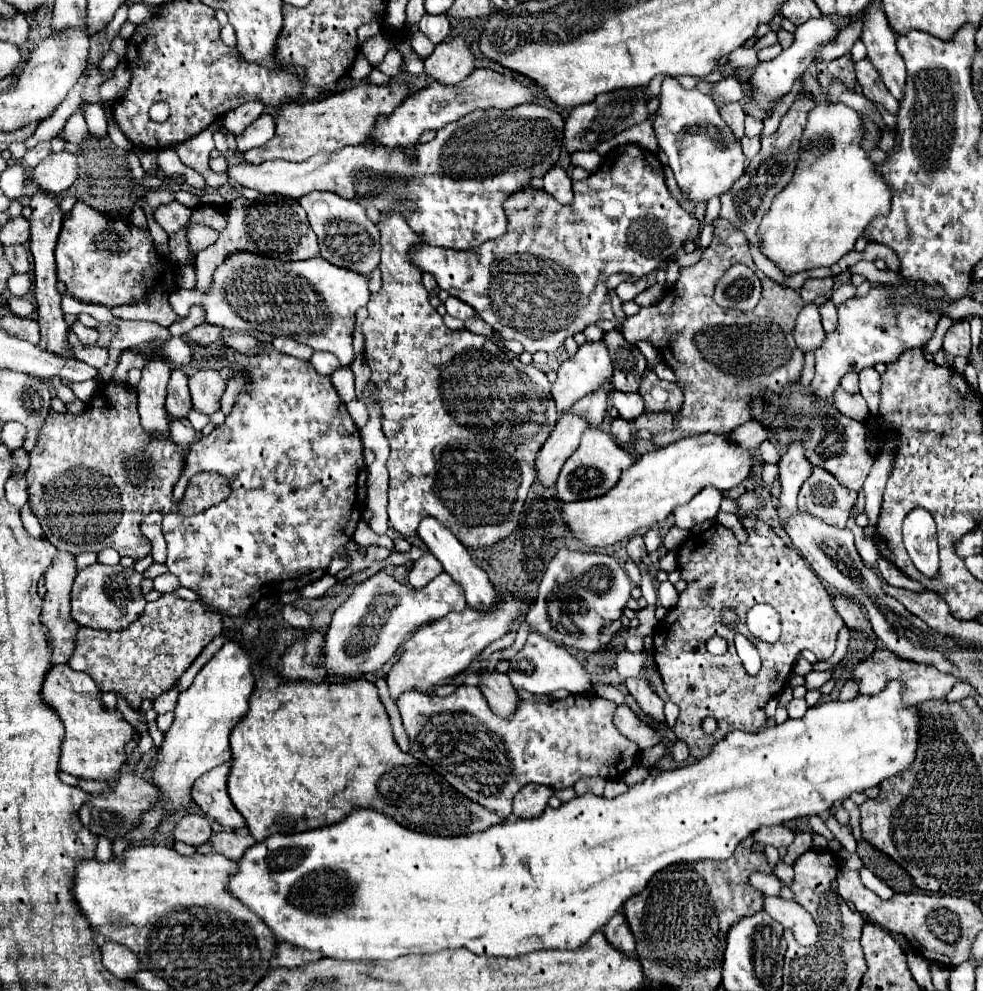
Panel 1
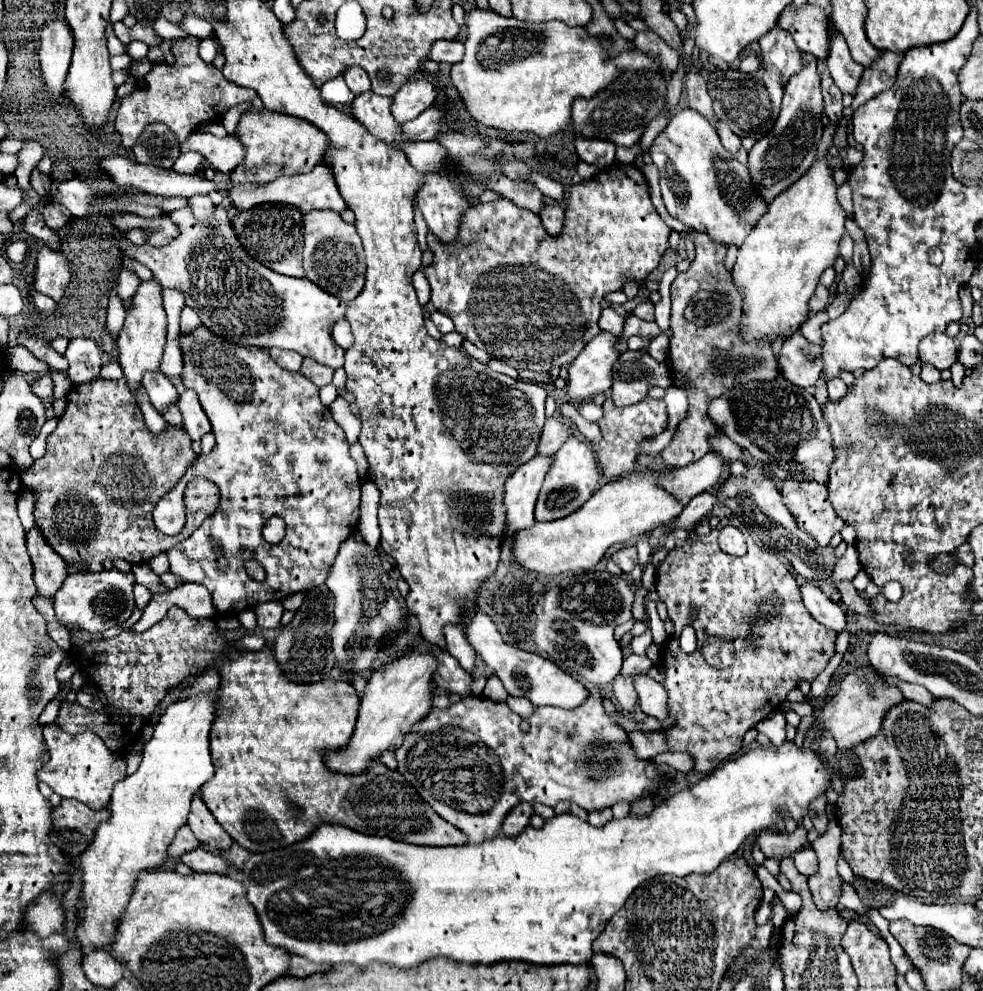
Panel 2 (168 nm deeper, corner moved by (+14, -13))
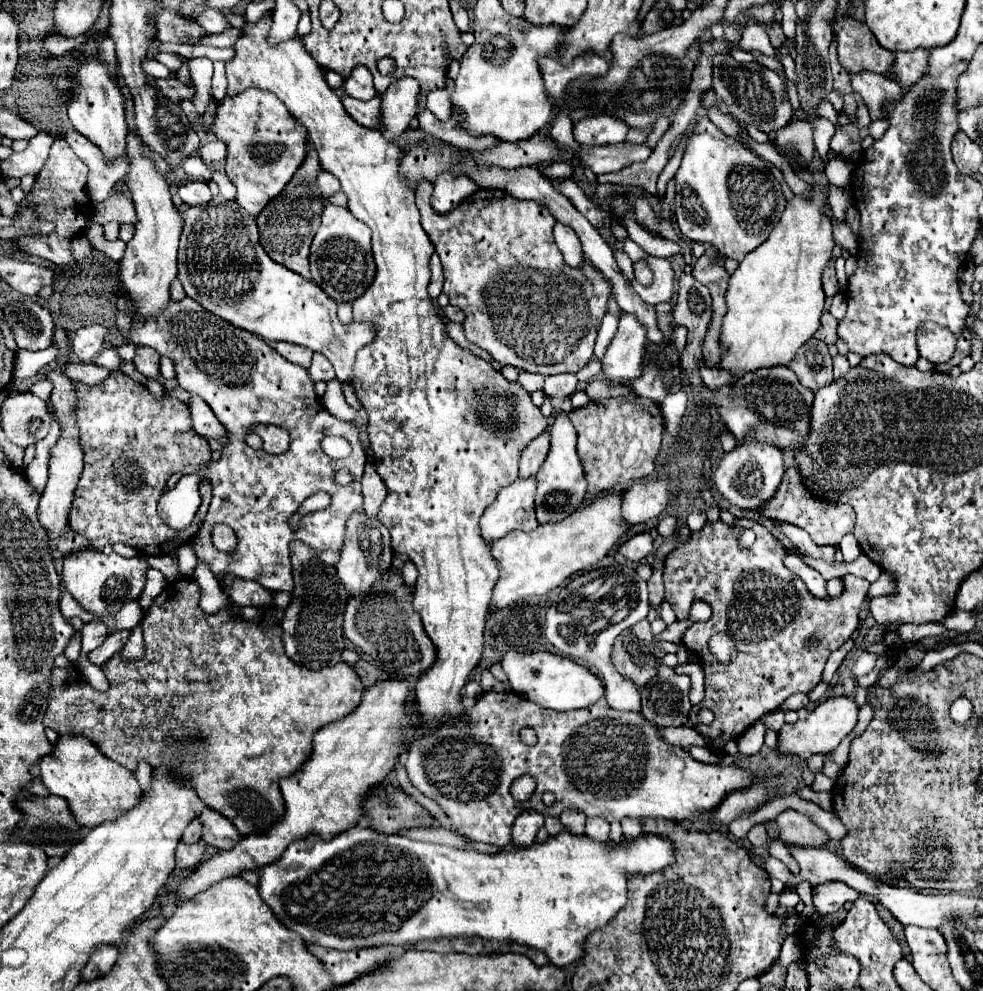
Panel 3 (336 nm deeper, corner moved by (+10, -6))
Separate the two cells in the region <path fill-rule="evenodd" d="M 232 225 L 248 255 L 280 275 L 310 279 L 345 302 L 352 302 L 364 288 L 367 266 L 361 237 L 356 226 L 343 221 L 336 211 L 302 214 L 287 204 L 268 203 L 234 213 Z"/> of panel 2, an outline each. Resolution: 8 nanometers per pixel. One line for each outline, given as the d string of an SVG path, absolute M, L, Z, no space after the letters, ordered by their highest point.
M268 203L232 215L232 225L248 255L280 275L296 278L305 278L303 224L304 214L287 204Z
M313 210L304 214L303 268L305 278L320 290L345 302L352 302L361 293L367 270L363 243L356 226L343 221L336 211Z

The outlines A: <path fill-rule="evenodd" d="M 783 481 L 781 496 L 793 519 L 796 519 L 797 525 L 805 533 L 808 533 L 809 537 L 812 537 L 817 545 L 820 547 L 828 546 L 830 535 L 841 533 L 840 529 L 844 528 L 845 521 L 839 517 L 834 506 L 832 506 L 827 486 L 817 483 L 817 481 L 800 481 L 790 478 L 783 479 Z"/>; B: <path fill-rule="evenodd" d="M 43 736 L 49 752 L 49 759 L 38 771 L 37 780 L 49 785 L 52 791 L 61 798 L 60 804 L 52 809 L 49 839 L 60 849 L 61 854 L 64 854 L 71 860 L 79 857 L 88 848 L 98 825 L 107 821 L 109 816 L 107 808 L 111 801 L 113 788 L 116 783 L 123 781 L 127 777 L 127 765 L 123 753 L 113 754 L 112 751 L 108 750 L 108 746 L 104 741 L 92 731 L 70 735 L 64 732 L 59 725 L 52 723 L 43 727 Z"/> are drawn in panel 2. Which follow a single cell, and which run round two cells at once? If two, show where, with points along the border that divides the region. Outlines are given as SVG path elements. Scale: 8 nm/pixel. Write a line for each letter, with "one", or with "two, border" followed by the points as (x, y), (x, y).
A: one
B: two, border (61, 798), (75, 798), (96, 810), (106, 808)

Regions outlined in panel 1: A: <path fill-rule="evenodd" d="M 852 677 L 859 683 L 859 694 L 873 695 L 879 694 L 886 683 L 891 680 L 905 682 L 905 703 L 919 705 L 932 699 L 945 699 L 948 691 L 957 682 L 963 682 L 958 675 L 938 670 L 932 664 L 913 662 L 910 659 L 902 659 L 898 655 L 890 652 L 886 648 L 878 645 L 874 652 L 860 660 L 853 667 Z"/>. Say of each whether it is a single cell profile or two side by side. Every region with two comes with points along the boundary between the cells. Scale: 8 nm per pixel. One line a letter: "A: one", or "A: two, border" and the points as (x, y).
A: one

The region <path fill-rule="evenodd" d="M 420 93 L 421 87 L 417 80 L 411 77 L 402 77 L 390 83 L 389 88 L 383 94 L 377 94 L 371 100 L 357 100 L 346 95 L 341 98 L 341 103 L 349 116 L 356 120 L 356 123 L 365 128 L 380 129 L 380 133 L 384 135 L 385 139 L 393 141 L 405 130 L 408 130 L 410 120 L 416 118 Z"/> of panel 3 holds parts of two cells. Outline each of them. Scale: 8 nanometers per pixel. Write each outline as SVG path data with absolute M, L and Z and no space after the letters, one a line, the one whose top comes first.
M402 77L390 83L381 98L380 133L385 139L401 136L408 130L410 120L416 118L418 99L421 93L420 83L411 77Z
M379 94L371 100L357 100L351 96L341 98L341 103L356 123L365 128L379 129L381 116L381 98Z

